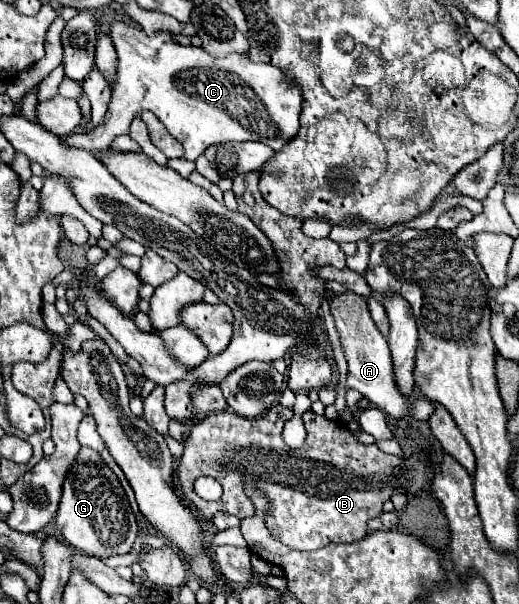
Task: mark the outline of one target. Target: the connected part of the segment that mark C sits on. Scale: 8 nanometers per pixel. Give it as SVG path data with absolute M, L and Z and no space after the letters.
M113 19L111 21L111 39L115 41L115 49L119 55L117 81L113 89L113 97L109 101L107 115L101 125L93 127L87 133L71 135L67 141L89 151L103 151L113 143L115 137L127 135L129 125L141 111L151 111L157 119L167 127L167 131L185 147L185 159L195 161L209 145L227 143L227 141L261 141L269 145L273 151L279 151L293 135L299 131L299 115L301 115L301 89L289 83L281 71L273 65L251 63L247 55L231 53L227 57L213 57L201 47L183 47L173 43L173 35L145 35L141 27L133 27L133 23Z

